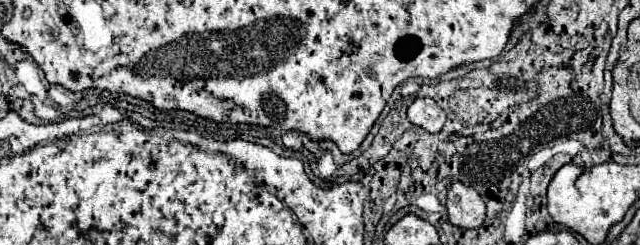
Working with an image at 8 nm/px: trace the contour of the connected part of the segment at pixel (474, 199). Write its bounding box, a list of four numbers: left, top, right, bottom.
[447,181,485,229]

